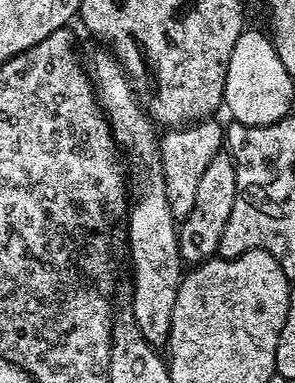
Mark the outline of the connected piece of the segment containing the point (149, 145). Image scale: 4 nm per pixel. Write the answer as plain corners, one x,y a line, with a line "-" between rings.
114,63
103,64
99,68
100,76
97,76
97,99
99,107
103,109
103,114
107,118
107,123
111,125
111,134
115,138
116,145
120,149
128,148
131,156
135,160
140,160
147,169
143,172
143,177
139,180
139,185
134,185
135,205
131,208
131,213
127,216
127,244
131,247
131,301
129,307
137,326
141,330
143,337
152,346
166,345
167,335
171,329
171,319
173,318
173,302
175,294
179,289
181,279
181,261
179,259
179,233
177,222
171,215
169,204
165,198
163,186
163,174
157,164
157,132
153,127
153,121
143,110
143,105
137,99
128,77
122,71
117,70

